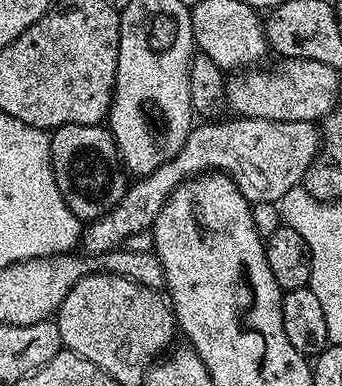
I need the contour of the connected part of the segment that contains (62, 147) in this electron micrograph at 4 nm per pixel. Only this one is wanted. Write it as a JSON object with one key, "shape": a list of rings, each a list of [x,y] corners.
{"shape":[[[71,123],[55,128],[51,136],[54,181],[58,181],[58,189],[68,208],[82,221],[97,219],[114,209],[114,205],[122,201],[128,190],[130,179],[121,164],[120,150],[107,126],[87,127]]]}

